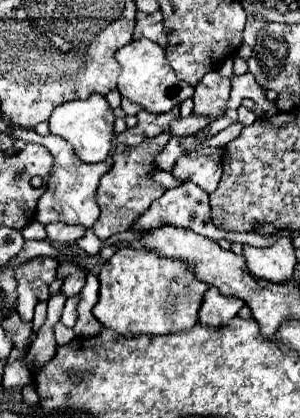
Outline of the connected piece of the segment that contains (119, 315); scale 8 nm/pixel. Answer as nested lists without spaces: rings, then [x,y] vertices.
[[[119,247],[115,255],[105,261],[99,273],[101,289],[99,303],[93,315],[109,329],[133,337],[133,335],[167,335],[183,329],[191,329],[199,321],[197,313],[209,285],[199,281],[183,261],[163,259],[149,251],[137,251],[133,247]]]

